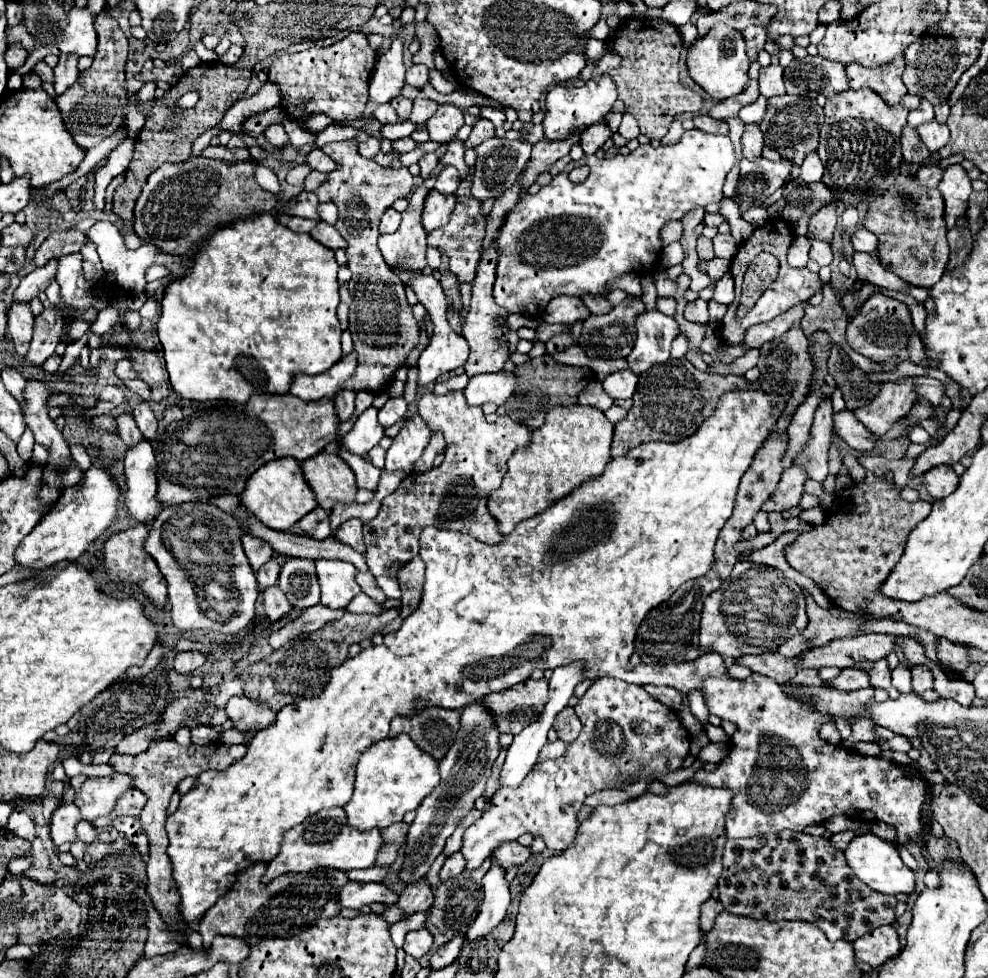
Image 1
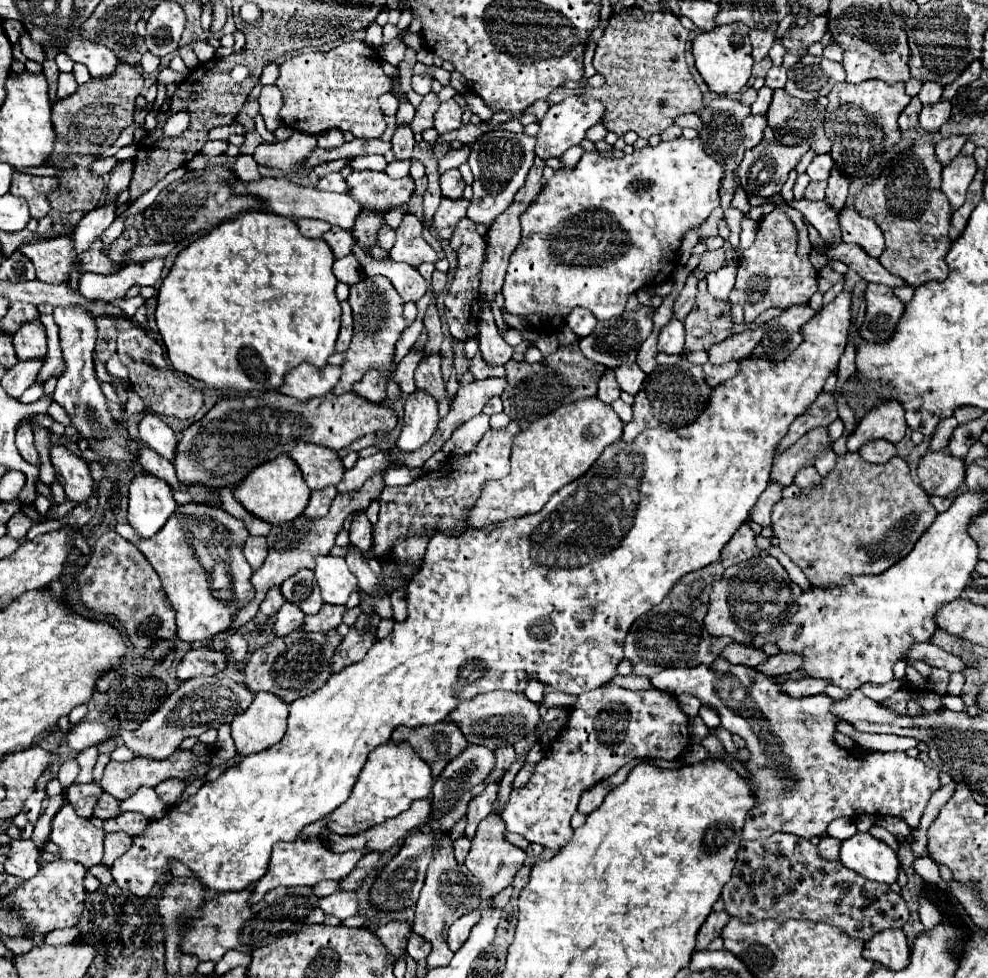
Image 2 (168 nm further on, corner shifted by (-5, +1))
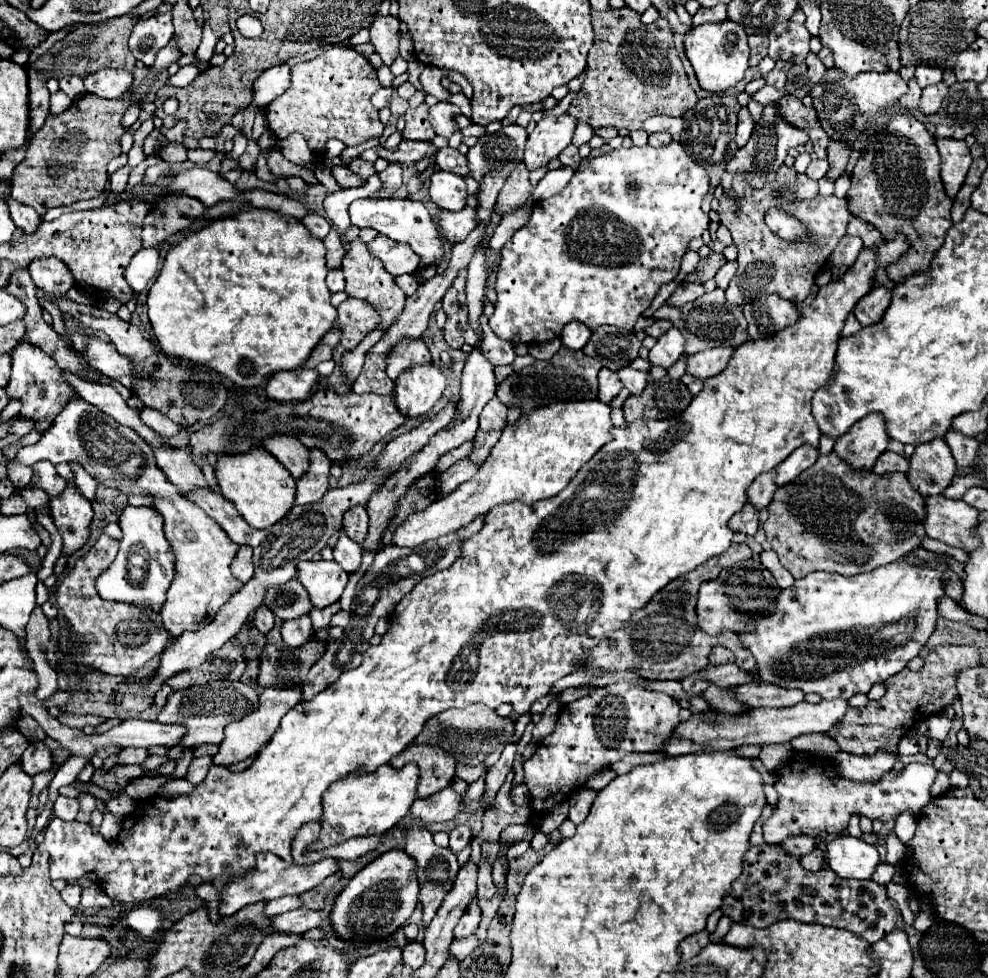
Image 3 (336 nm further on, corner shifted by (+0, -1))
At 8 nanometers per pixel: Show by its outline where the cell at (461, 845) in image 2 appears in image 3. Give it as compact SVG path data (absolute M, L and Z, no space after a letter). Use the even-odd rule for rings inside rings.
M460 825L460 827L456 827L456 829L450 831L450 845L448 847L450 847L452 853L460 853L470 843L470 839L472 839L470 827Z

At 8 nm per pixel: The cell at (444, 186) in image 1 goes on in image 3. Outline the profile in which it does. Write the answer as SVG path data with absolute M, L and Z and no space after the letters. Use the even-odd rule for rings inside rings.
M436 171L430 177L430 197L440 209L460 211L466 205L466 183L450 171Z

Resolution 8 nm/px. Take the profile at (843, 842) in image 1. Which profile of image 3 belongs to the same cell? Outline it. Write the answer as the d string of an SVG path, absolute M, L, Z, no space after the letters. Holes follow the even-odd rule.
M816 847L812 853L800 857L800 863L802 863L804 869L808 869L808 871L820 871L822 865L826 863L826 859L824 859L824 851L820 851L820 849Z

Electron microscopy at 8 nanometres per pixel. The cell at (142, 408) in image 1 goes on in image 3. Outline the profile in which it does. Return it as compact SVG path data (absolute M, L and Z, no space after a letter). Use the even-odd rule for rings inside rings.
M152 447L158 467L164 471L164 475L180 489L190 491L194 487L208 487L202 469L192 463L192 457L188 455L186 447Z

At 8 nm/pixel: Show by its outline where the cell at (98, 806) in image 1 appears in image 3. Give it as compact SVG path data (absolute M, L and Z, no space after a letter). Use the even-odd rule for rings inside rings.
M58 797L54 803L54 817L60 817L64 821L74 821L80 811L80 801L74 797Z

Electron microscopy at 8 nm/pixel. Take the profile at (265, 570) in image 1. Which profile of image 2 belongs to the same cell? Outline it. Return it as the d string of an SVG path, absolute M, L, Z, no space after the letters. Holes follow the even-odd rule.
M273 587L269 593L267 593L267 597L265 597L265 601L261 603L261 613L263 615L267 615L267 617L273 617L277 611L279 611L279 607L285 603L285 599L281 597L281 591L279 591L279 587Z

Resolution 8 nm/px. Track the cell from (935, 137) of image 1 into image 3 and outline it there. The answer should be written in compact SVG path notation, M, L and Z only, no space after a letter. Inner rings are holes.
M944 83L926 87L926 89L922 91L922 99L920 99L920 105L918 105L920 113L922 113L924 117L934 115L934 113L940 109L940 103L942 103L942 99L944 99L946 93L948 93L948 87L946 87Z

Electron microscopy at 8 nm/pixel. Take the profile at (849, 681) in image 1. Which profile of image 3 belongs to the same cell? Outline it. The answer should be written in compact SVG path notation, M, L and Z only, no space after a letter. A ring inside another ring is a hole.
M760 681L736 687L736 699L748 707L792 707L804 699L804 693Z

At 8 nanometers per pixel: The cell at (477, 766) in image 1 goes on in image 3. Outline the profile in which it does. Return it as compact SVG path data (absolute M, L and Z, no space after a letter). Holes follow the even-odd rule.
M394 849L380 855L358 871L338 895L332 909L332 925L336 935L354 941L374 941L392 935L412 915L418 903L418 891L416 863L404 849Z

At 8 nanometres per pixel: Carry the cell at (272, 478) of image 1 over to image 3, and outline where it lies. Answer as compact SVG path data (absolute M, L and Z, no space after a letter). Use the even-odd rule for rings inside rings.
M266 449L250 451L248 455L232 455L232 459L220 459L220 463L216 463L216 477L220 493L232 501L244 521L256 529L268 529L278 523L292 509L296 499L296 481Z

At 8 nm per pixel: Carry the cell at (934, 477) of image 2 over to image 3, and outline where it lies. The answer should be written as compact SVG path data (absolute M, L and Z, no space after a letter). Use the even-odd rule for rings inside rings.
M932 439L916 447L910 457L908 481L920 495L940 495L956 475L956 461L944 439Z

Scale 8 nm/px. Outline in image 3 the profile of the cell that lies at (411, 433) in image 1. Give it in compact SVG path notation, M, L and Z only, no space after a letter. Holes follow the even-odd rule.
M420 365L406 371L396 381L396 405L404 417L418 419L426 415L442 397L446 377L436 365Z

